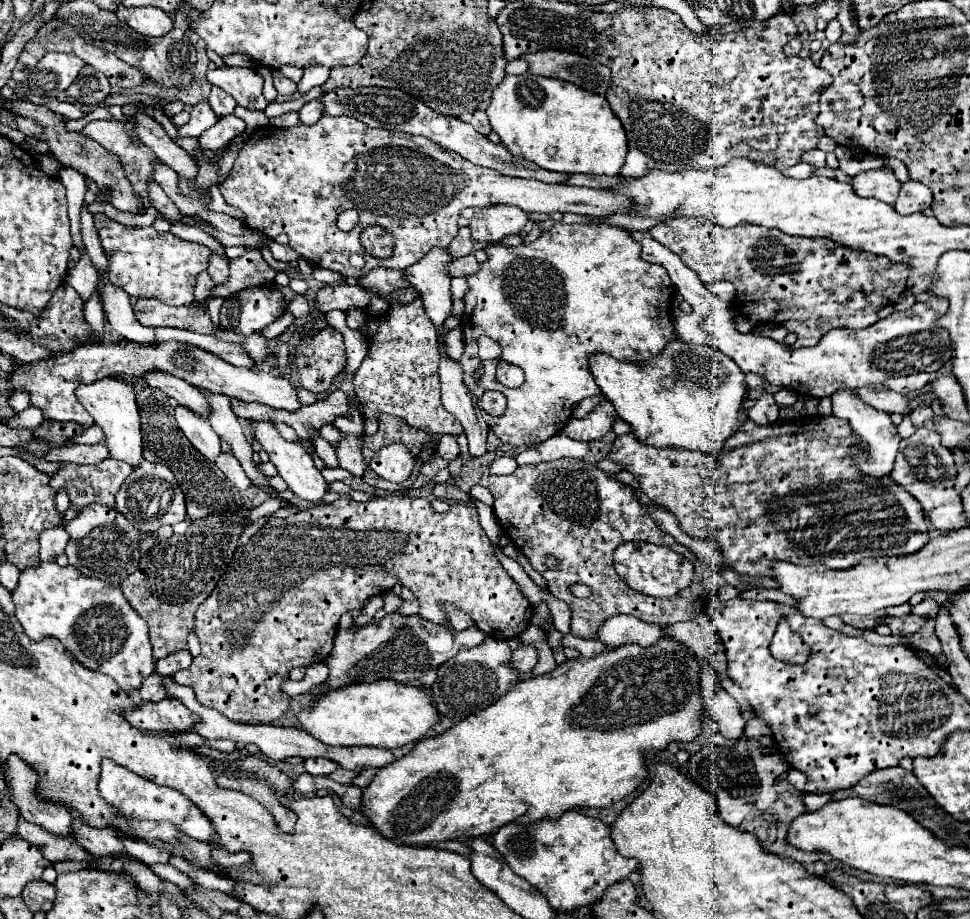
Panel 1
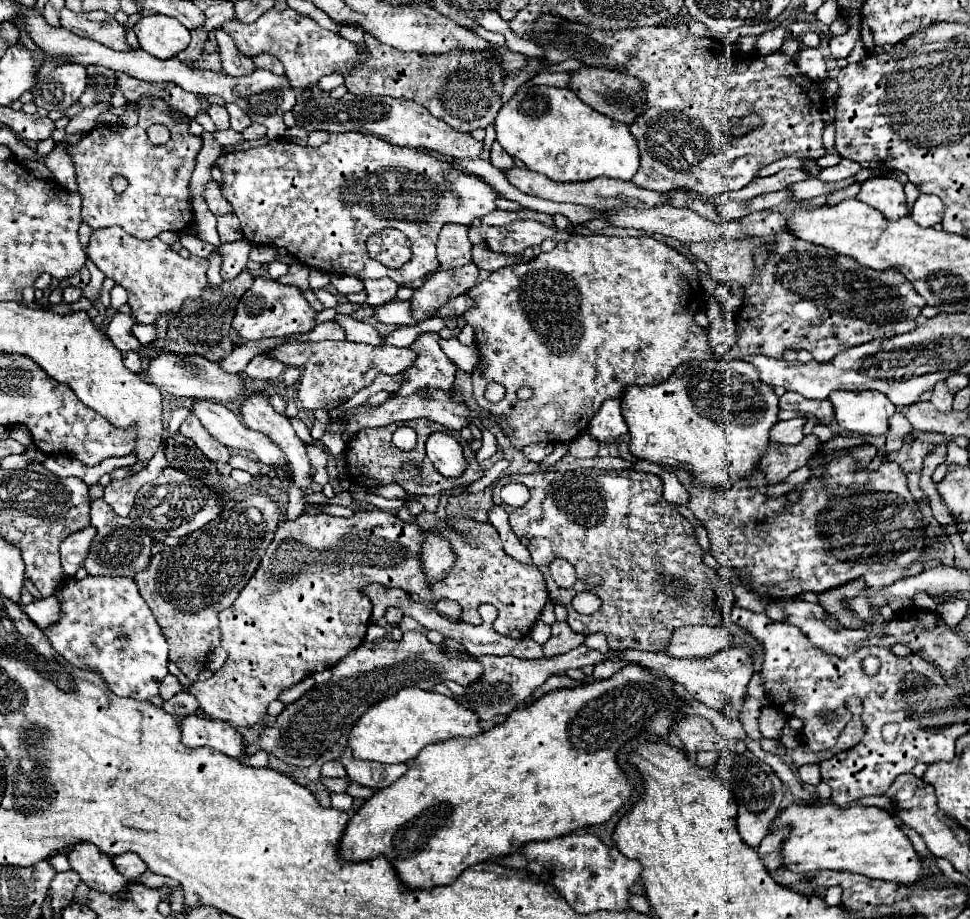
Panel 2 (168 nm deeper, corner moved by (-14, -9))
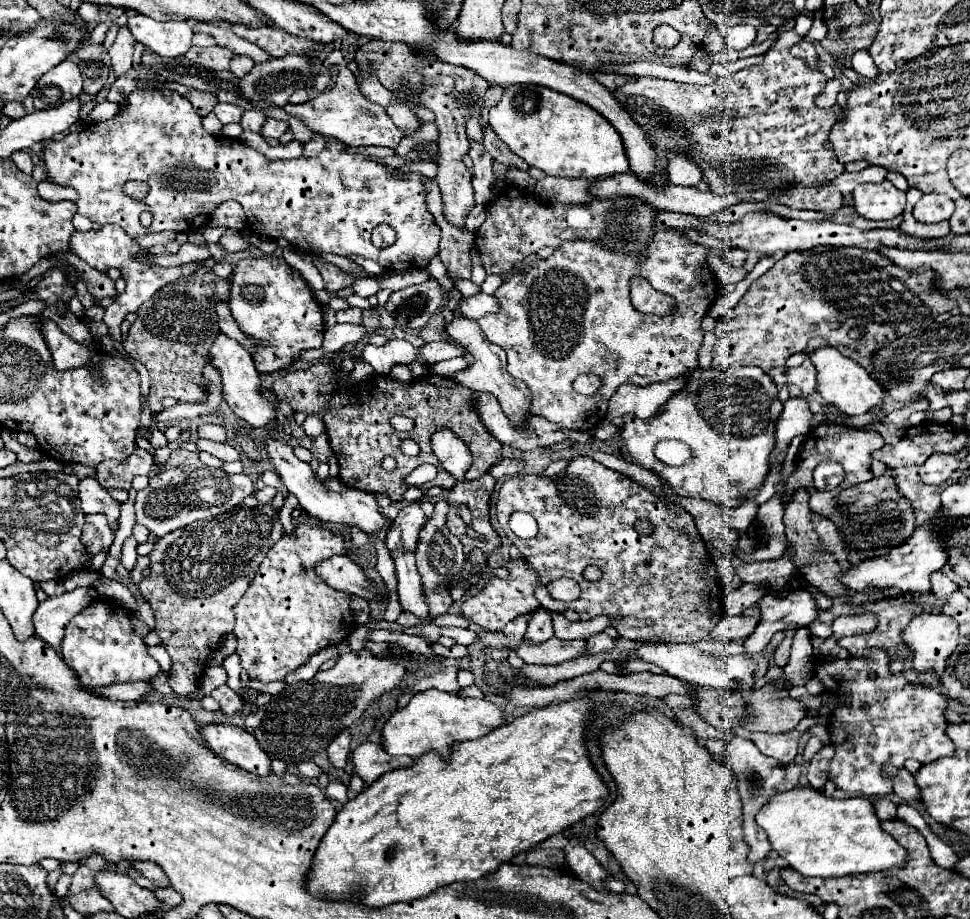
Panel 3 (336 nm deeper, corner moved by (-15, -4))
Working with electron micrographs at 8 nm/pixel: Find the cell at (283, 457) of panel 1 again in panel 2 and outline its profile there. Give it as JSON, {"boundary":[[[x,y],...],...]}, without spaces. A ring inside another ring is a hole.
{"boundary":[[[254,393],[254,395],[250,395],[250,397],[244,399],[244,403],[242,403],[242,421],[244,421],[246,427],[264,433],[266,437],[270,437],[270,441],[272,441],[274,445],[280,447],[280,451],[286,455],[288,467],[290,467],[290,471],[292,471],[292,481],[294,481],[300,489],[308,489],[308,487],[314,485],[314,479],[312,479],[312,475],[310,475],[312,465],[310,465],[310,461],[308,461],[308,457],[306,457],[306,445],[296,437],[296,433],[294,433],[292,425],[288,423],[288,419],[286,419],[284,415],[278,415],[278,413],[272,409],[272,405],[270,405],[270,401],[268,401],[268,397],[266,397],[264,393]]]}

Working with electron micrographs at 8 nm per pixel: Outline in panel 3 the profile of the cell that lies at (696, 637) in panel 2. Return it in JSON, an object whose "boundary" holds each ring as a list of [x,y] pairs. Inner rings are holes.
{"boundary":[[[725,616],[711,632],[713,638],[723,638],[723,640],[737,640],[741,642],[745,636],[749,636],[759,620],[747,618],[747,616]]]}

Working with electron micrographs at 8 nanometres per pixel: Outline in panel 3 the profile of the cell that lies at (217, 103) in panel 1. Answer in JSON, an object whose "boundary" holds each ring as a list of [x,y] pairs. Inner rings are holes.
{"boundary":[[[245,110],[243,118],[241,118],[241,126],[243,126],[243,130],[261,132],[265,120],[267,120],[267,116],[263,112],[259,112],[259,110]]]}

